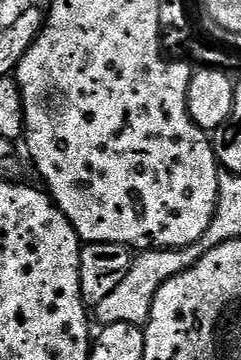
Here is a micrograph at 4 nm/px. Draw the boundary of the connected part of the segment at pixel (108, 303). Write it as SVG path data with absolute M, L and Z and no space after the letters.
M192 246L182 250L147 250L142 254L134 257L129 274L125 274L125 279L121 281L121 286L117 286L117 290L113 290L113 294L109 294L109 298L105 298L101 303L94 305L93 316L96 321L100 320L100 325L109 324L137 324L146 325L151 318L151 307L155 302L155 295L161 290L165 281L176 276L178 272L184 272L191 265L199 261L201 255L198 247Z

